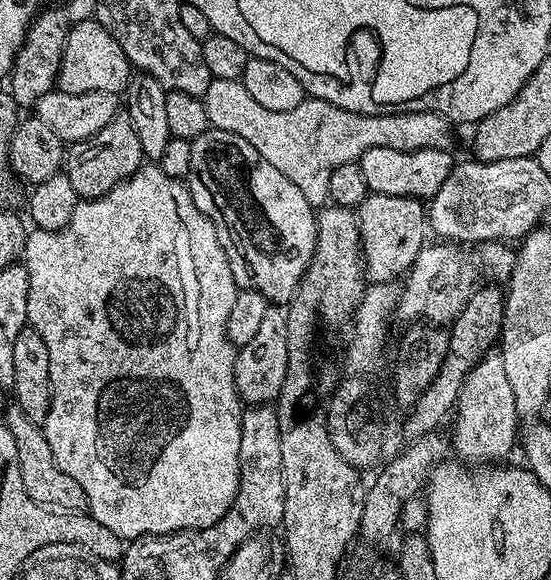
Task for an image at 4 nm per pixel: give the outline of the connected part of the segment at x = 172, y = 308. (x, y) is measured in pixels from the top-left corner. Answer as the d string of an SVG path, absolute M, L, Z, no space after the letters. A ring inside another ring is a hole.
M144 165L105 197L84 199L73 209L69 225L60 231L32 230L23 246L22 262L29 273L27 322L41 333L49 349L51 408L42 423L45 441L53 449L53 461L61 473L69 473L85 492L87 510L105 529L124 541L138 541L144 535L170 535L173 531L200 531L212 527L233 505L239 488L239 454L244 408L235 388L237 348L227 336L229 309L239 295L229 257L217 237L215 227L197 209L186 182L169 177L158 165Z

